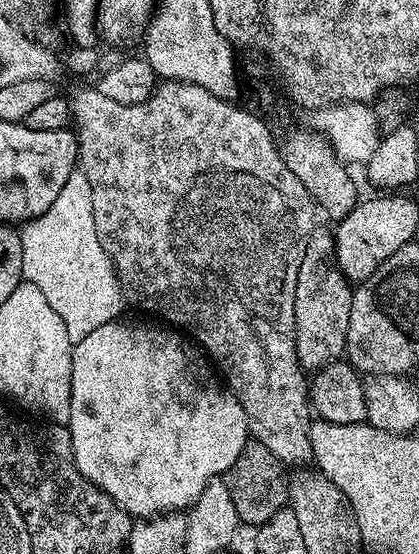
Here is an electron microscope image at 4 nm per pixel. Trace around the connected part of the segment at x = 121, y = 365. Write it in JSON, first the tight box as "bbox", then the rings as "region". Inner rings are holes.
{"bbox":[67,318,251,518],"region":[[[125,318],[112,320],[91,330],[87,338],[76,341],[71,358],[71,414],[67,427],[73,443],[73,460],[77,463],[77,470],[84,480],[90,480],[99,490],[106,492],[124,512],[128,512],[134,518],[152,518],[192,508],[199,494],[203,494],[207,482],[214,478],[224,477],[231,462],[239,458],[243,446],[251,439],[249,420],[245,417],[243,406],[239,406],[235,394],[230,392],[219,379],[206,353],[180,331],[169,326],[160,327],[156,328],[153,324],[128,324]]]}

